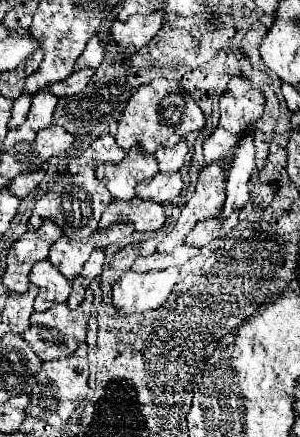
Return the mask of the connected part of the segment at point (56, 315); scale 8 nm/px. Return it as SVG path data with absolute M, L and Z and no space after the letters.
M59 303L49 311L33 313L31 325L29 325L27 333L23 333L23 339L31 345L33 353L41 361L55 361L55 359L73 355L77 351L77 347L85 341L85 331L87 331L85 309L69 309L65 303Z

